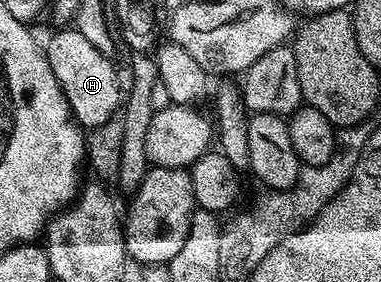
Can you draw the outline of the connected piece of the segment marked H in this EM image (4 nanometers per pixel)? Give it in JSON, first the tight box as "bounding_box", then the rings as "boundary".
{"bounding_box":[44,26,123,130],"boundary":[[[65,26],[44,45],[45,57],[51,62],[51,70],[63,90],[73,112],[73,119],[82,129],[92,130],[103,126],[103,122],[114,119],[123,104],[123,84],[117,81],[114,61],[95,50],[87,38],[76,27]]]}

